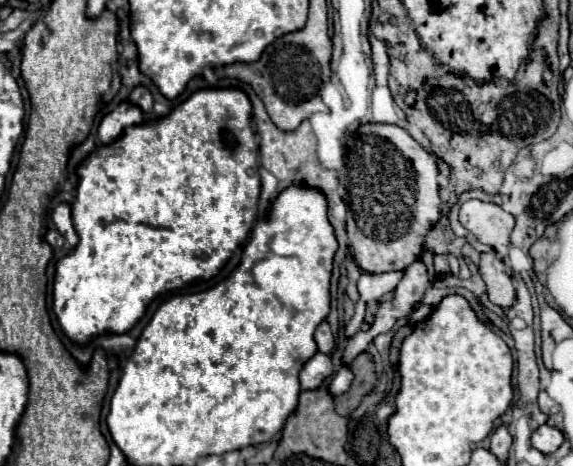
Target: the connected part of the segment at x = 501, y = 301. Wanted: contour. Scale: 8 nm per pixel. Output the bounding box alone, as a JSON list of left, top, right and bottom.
[479,253,515,307]

